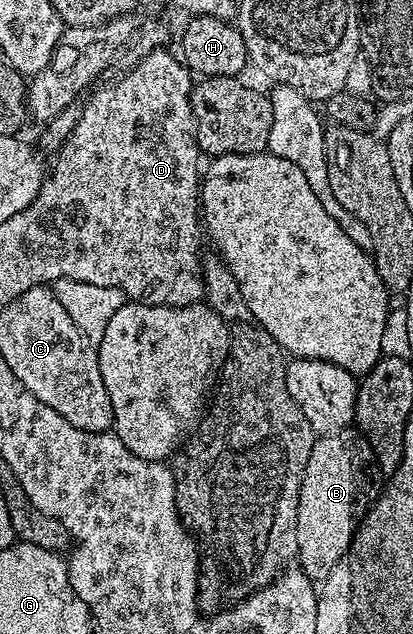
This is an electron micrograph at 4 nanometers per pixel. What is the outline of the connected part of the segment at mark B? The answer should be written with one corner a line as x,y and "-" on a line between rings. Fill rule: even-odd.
340,429
332,431
329,435
319,435
316,438
313,449
309,453
309,461
305,461
305,473
301,477
301,489
299,490
299,500
297,501
297,567
298,570
304,571
313,581
322,581
329,577
329,573
333,573
333,569
337,565
337,561
341,561
341,557
349,549
349,545
355,536
355,530
358,529
360,523
363,522
363,516
367,514
372,503
379,498
381,494
381,472
379,466
375,464
375,454
369,445
369,441
365,441
365,437
357,429

